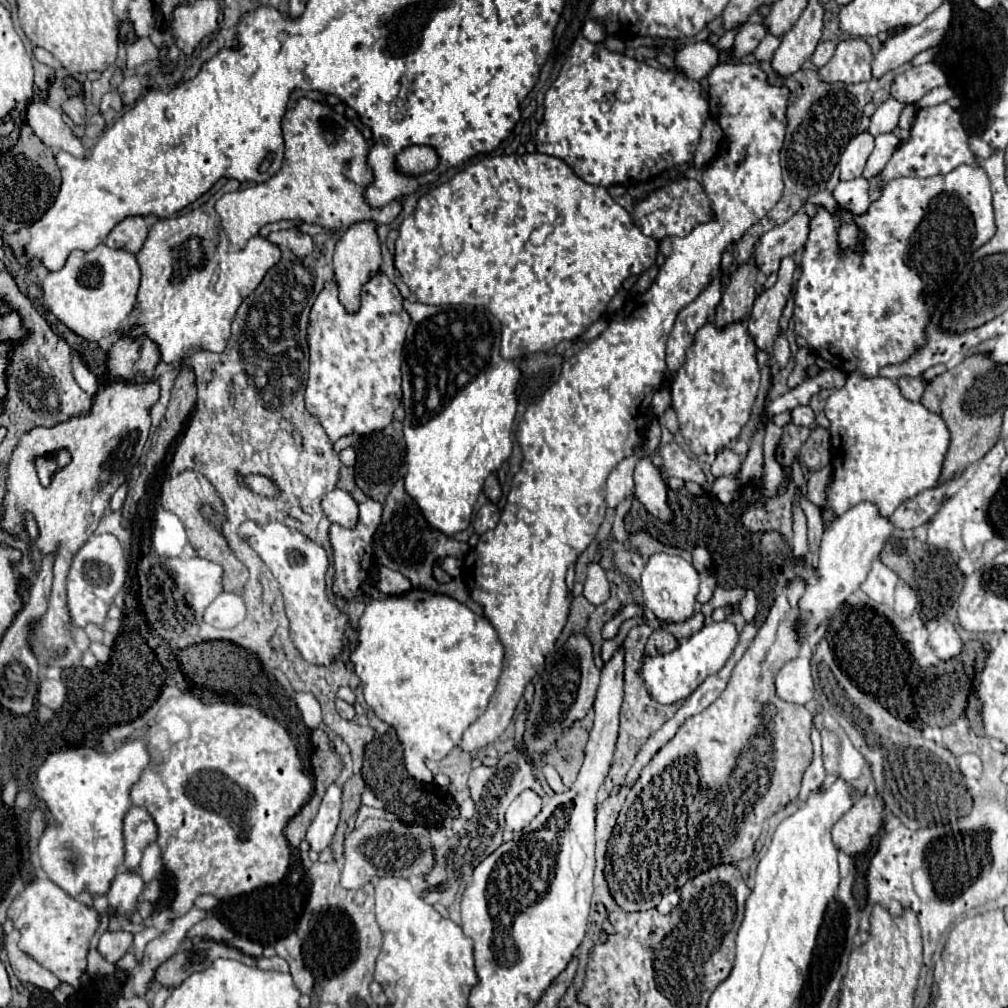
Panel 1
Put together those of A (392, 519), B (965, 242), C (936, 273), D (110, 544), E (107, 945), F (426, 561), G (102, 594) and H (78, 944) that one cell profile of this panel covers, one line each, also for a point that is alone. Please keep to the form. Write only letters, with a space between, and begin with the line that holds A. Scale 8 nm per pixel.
A F
B C
D G
E
H

